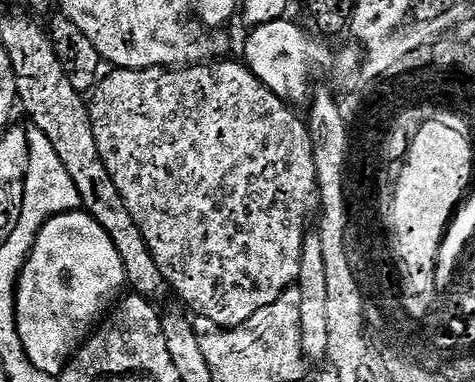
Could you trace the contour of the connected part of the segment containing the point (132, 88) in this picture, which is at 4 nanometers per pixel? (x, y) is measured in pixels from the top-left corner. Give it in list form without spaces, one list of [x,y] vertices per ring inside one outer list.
[[[202,62],[192,66],[158,66],[155,68],[144,68],[143,70],[131,70],[130,68],[122,68],[120,70],[110,71],[110,76],[106,75],[104,79],[98,83],[97,87],[91,93],[91,99],[88,101],[89,113],[91,114],[91,126],[95,130],[95,146],[99,146],[99,158],[103,162],[103,166],[107,166],[107,174],[111,174],[115,187],[119,189],[119,194],[123,194],[123,202],[127,206],[127,210],[131,210],[131,218],[135,218],[135,226],[139,226],[139,230],[143,234],[143,238],[147,242],[147,246],[151,250],[151,254],[155,258],[155,262],[159,266],[159,270],[163,274],[163,278],[168,282],[170,289],[182,300],[180,303],[184,305],[190,313],[207,318],[211,322],[215,322],[220,328],[237,328],[240,324],[246,324],[255,314],[259,314],[259,310],[263,310],[267,306],[271,306],[271,302],[275,302],[275,298],[279,298],[281,293],[286,292],[294,287],[297,275],[299,274],[299,258],[303,254],[303,242],[309,215],[316,213],[319,208],[317,199],[317,179],[315,178],[315,156],[311,150],[311,138],[309,137],[309,129],[306,121],[301,120],[292,112],[290,105],[279,99],[275,93],[267,86],[263,86],[263,82],[259,82],[259,78],[255,78],[255,74],[250,68],[246,68],[244,63],[237,64],[221,64],[225,62]]]

